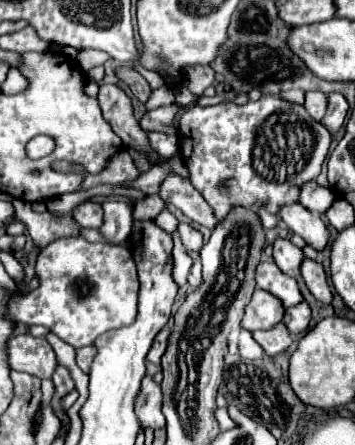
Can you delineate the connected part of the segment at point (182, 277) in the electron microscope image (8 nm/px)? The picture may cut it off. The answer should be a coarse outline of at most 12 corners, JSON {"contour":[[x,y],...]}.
{"contour":[[174,246],[172,278],[178,286],[186,284],[192,258],[184,248]]}

